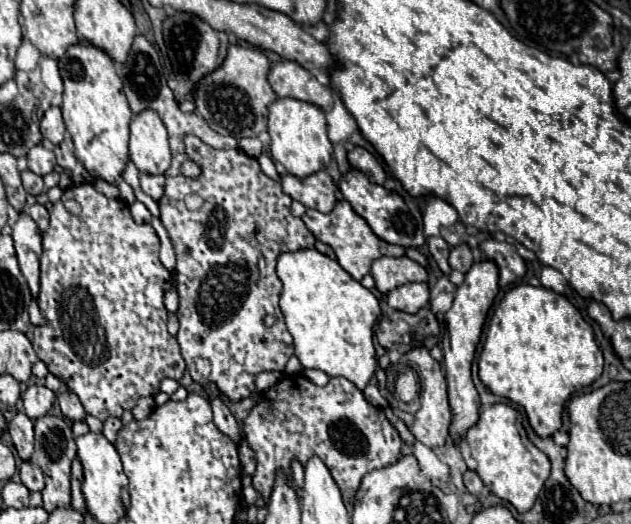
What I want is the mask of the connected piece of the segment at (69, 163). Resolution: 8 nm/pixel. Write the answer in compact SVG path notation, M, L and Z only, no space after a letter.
M67 136L61 144L55 146L55 156L57 156L57 164L63 170L75 170L77 168L77 158L73 154L73 142L71 136Z

